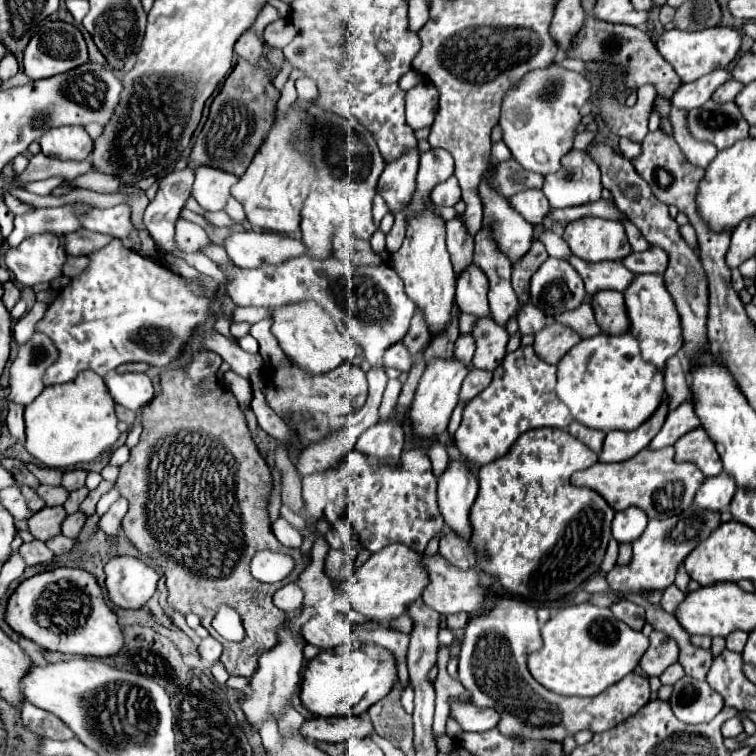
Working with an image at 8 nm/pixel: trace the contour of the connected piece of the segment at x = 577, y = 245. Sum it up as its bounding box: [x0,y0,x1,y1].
[563,218,631,262]

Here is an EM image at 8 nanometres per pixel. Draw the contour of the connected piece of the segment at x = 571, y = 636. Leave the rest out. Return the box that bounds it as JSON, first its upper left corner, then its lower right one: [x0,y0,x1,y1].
[529,604,649,696]

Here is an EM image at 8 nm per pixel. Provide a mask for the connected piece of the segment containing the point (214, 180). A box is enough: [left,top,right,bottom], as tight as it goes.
[191,166,237,212]

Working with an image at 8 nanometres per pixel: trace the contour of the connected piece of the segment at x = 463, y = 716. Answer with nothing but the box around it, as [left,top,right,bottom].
[449,700,499,732]

